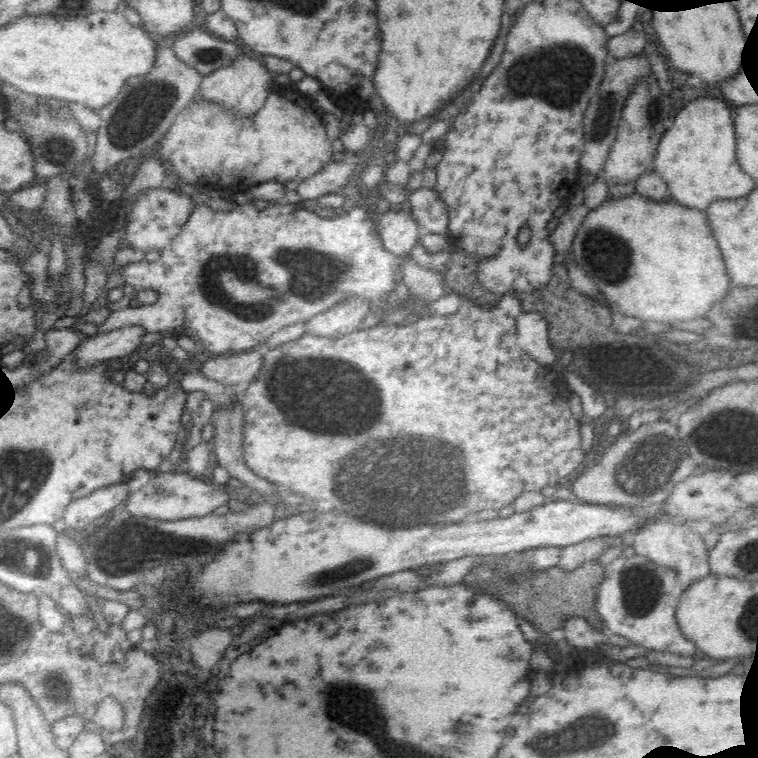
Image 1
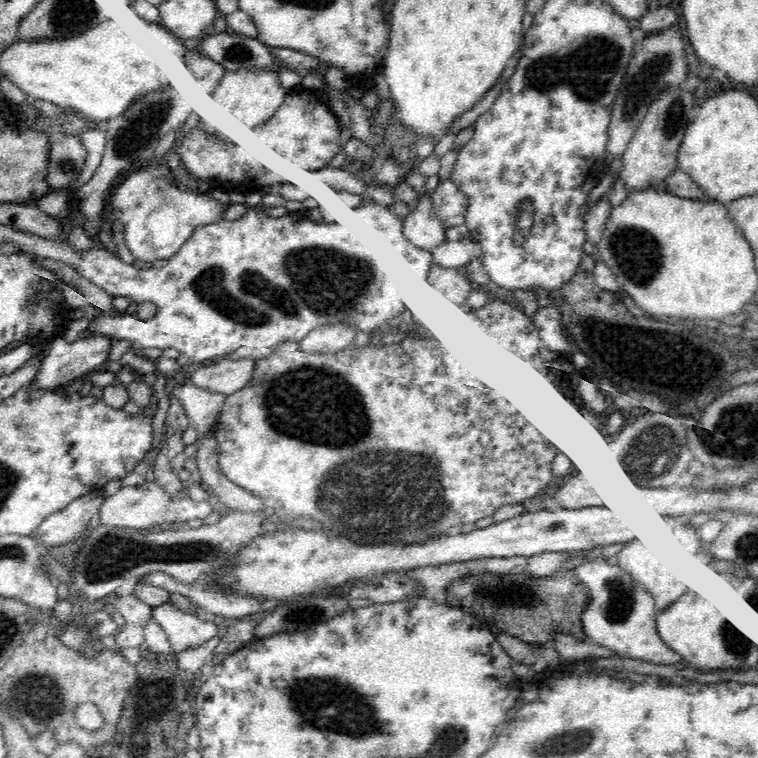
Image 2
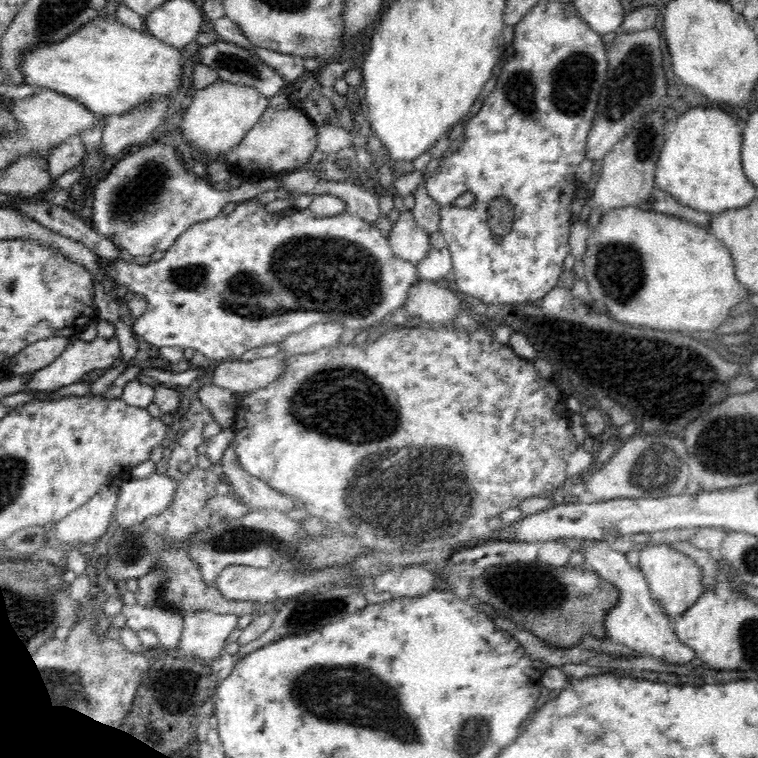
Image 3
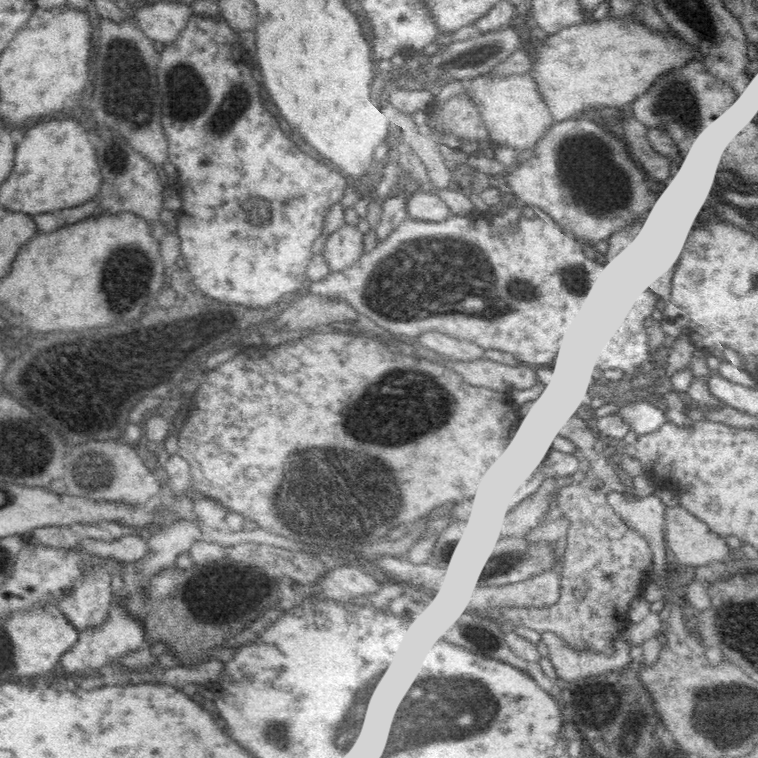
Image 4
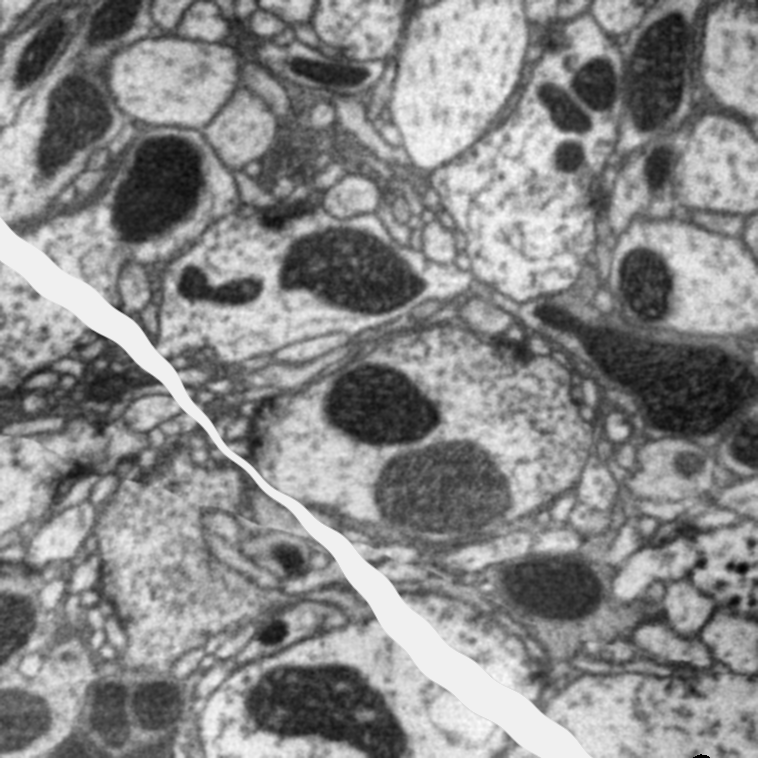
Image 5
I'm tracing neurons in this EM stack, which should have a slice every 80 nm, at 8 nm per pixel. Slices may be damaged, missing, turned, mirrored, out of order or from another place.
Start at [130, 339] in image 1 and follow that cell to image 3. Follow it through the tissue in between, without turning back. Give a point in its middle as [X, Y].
[78, 358]

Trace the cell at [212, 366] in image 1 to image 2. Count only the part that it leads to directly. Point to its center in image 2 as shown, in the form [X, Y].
[224, 377]

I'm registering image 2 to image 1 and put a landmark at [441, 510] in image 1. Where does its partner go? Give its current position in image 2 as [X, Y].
[419, 520]

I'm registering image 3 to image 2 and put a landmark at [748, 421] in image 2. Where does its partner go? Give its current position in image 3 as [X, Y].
[727, 429]

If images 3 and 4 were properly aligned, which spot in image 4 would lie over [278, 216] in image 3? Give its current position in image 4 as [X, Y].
[476, 217]

